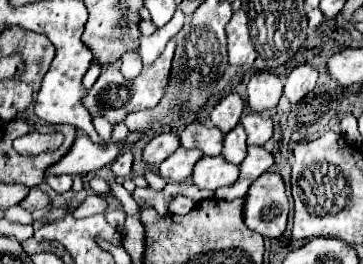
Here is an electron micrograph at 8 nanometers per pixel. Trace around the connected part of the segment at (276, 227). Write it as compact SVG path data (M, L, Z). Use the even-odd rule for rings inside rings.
M278 173L260 175L248 189L244 223L262 237L282 237L288 221L288 199Z

